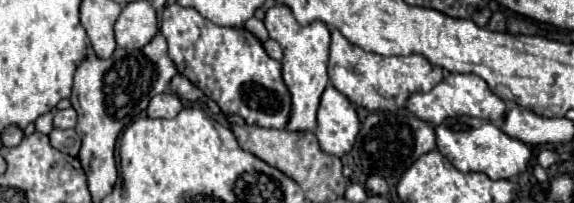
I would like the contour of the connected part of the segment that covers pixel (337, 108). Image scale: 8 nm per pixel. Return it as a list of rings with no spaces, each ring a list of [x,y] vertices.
[[[328,86],[320,96],[318,106],[318,132],[320,148],[328,154],[342,158],[354,146],[360,120],[354,104],[334,86]]]

